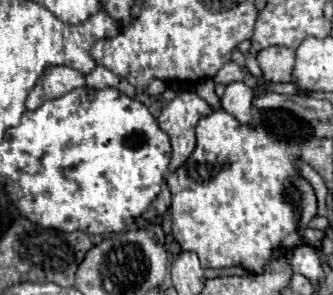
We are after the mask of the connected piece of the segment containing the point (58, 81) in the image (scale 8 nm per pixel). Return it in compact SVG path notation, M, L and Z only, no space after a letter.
M57 66L49 68L41 82L33 88L33 92L27 98L27 110L37 110L45 100L53 100L57 96L63 96L65 92L71 92L75 88L85 86L85 76L69 66Z

